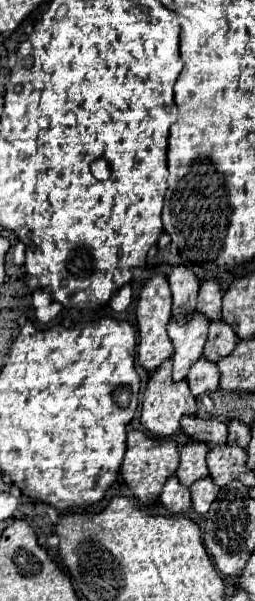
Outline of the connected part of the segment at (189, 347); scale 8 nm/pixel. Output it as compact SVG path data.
M195 312L187 324L179 324L175 318L171 320L167 334L175 346L173 354L173 380L185 380L189 368L201 358L203 344L207 340L209 322Z

